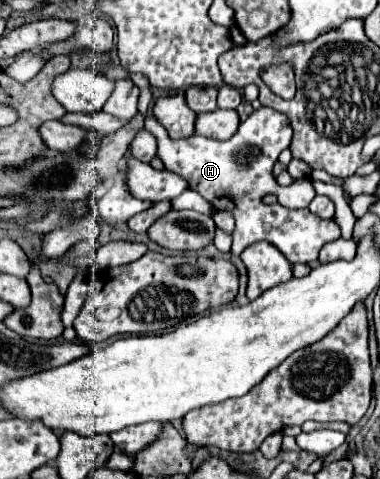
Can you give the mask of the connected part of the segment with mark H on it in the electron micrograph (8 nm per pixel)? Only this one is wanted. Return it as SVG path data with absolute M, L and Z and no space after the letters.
M262 107L254 111L244 123L240 123L238 131L226 141L208 139L202 135L172 141L166 129L152 115L146 115L144 129L148 129L158 139L158 157L166 169L182 175L188 183L188 189L200 193L214 211L232 213L236 219L232 241L234 255L240 255L254 241L268 241L278 247L292 265L308 265L318 263L318 251L324 243L340 237L340 229L332 219L320 219L306 207L288 209L279 203L266 204L262 201L262 197L270 193L270 183L276 183L272 167L278 161L278 155L292 141L292 127L284 113Z

